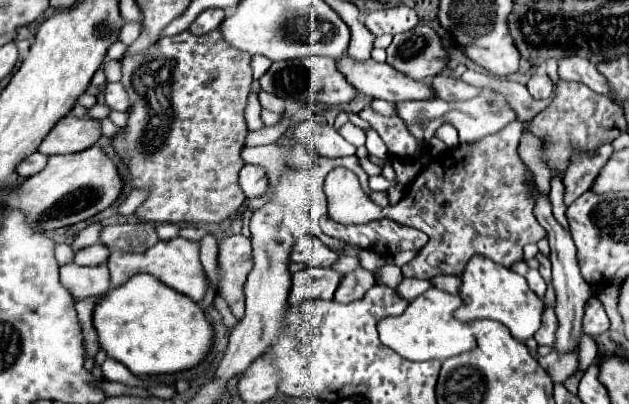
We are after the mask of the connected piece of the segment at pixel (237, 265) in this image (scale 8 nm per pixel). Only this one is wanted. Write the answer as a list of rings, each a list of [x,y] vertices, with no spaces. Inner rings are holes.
[[[241,234],[231,235],[219,242],[219,268],[221,284],[217,294],[229,302],[231,312],[237,319],[245,314],[245,278],[253,268],[251,240]]]

